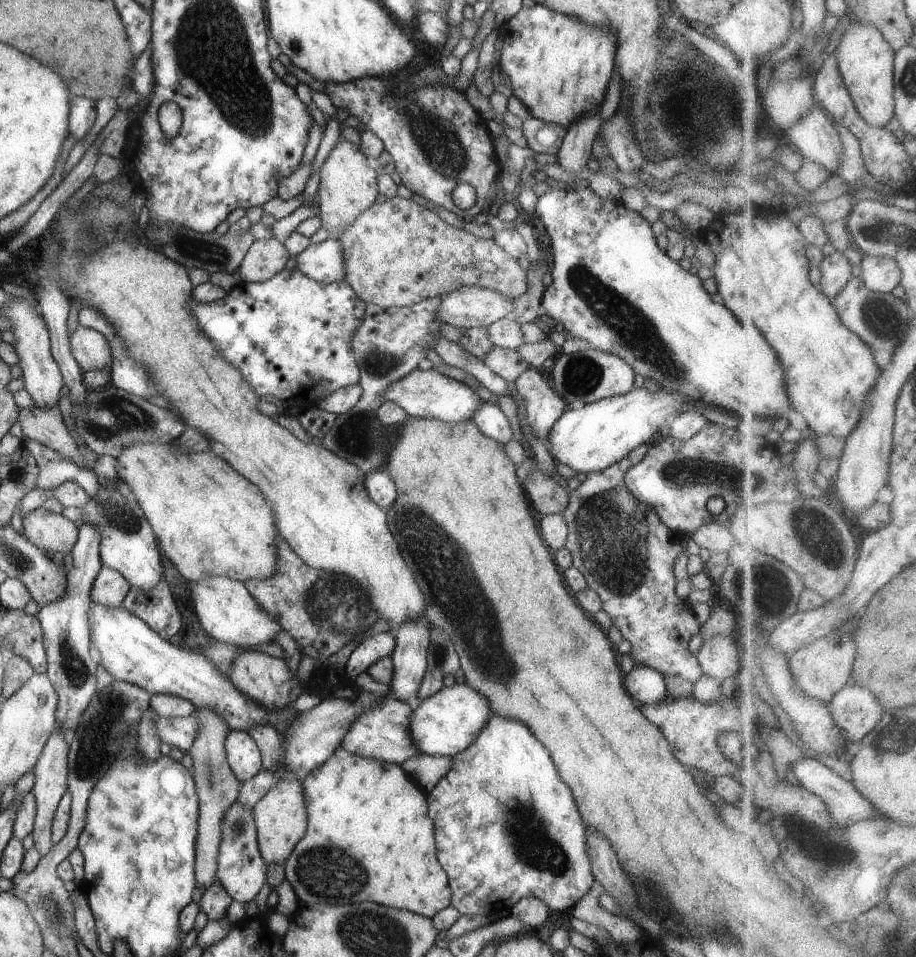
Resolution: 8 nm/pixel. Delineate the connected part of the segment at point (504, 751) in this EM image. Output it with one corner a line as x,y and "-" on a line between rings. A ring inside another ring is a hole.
493,712
487,725
481,729
481,731
477,734
476,740
465,748
463,751
460,751
458,754
455,754
453,758
452,768
440,779
440,782
436,783
436,786
432,787
430,792
426,792
427,795
427,805
428,805
428,814
429,817
434,821
434,834
435,834
435,845
437,848
437,859
439,863
443,866
443,869
446,871
449,887
451,890
451,906
454,907
461,915
464,916
484,916
488,915
497,909
505,908
509,911
522,897
536,897
541,901
544,901
544,904
547,904
549,908
549,912
561,912
563,916
568,916
570,911
578,904
578,900
583,896
586,896
586,893
590,888
592,888
592,884
594,884
595,878
593,877
591,862
587,853
587,826
582,822
582,817
578,814
578,808
576,808
576,804
574,804
574,798
572,798
572,792
568,790
568,786
560,780
560,775
558,774
558,770
554,768
554,764
552,764
552,758
550,758
550,754
548,754
548,750
540,744
540,741
532,734
532,731
518,719
509,719
504,718
502,715
497,715

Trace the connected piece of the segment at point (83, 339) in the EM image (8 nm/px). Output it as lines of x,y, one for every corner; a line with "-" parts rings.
80,324
69,338
72,356
83,371
109,371
112,366
112,351
109,340
97,330

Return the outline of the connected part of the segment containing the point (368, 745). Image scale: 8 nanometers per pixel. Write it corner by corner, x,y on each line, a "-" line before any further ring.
383,698
372,710
367,710
357,715
357,719
343,736
341,746
352,755
401,766
412,757
424,755
421,754
421,750
415,745
409,729
412,713
412,704
398,699

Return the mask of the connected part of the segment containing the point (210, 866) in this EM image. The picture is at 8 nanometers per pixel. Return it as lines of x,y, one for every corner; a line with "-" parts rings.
196,709
199,716
200,728
190,747
189,754
193,758
193,782
196,785
196,792
199,798
198,830
195,844
195,885
203,894
207,888
216,881
217,856
221,841
221,824
226,809
238,799
242,786
230,765
227,763
224,741
230,729
222,720
220,715
208,709

